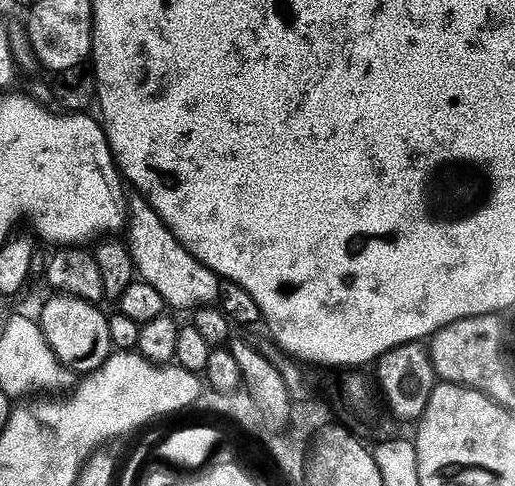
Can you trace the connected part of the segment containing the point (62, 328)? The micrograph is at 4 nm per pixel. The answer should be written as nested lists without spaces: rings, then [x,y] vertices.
[[[57,294],[53,297],[55,298],[44,306],[41,315],[39,315],[39,321],[45,339],[51,344],[57,358],[66,369],[72,370],[73,368],[79,371],[79,374],[93,373],[100,369],[113,352],[108,315],[104,315],[95,305],[83,300],[84,297],[81,296]]]

